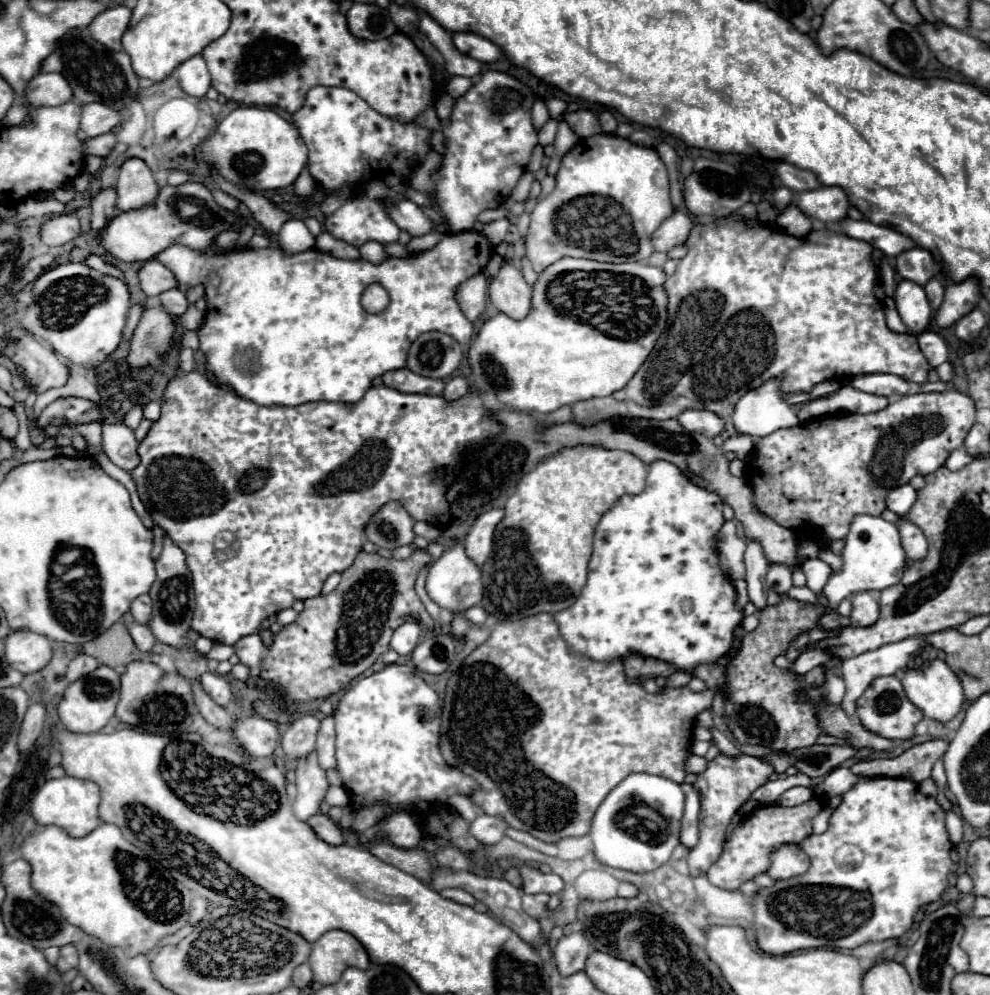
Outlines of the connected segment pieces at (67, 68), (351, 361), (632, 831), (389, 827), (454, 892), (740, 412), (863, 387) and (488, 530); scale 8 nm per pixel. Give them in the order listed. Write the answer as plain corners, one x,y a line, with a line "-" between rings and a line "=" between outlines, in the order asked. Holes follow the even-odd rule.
69,31
57,45
55,53
45,59
41,71
59,71
65,73
67,81
71,83
75,91
75,99
79,103
107,103
113,107
119,99
135,99
137,97
137,75
131,69
131,59
125,51
109,51
103,49
101,43
97,43
91,35
83,31
-
83,45
83,47
79,47
=
465,231
459,235
445,235
439,245
417,253
411,259
389,257
381,265
373,265
365,259
345,261
317,249
285,255
279,247
255,251
243,249
233,253
215,253
211,247
207,255
195,255
195,251
187,251
187,247
169,247
155,259
175,273
181,291
195,287
197,283
205,285
207,313
205,323
199,329
199,349
207,355
207,369
221,383
229,385
237,395
249,401
259,405
293,407
309,401
343,401
349,405
357,403
371,387
375,377
405,365
405,355
421,333
443,331
459,345
469,345
473,325
461,313
455,301
455,289
487,265
489,249
491,243
487,237
477,231
-
211,275
217,275
221,283
213,285
209,281
-
371,283
381,283
391,297
389,307
377,315
371,315
361,307
361,295
-
245,349
255,351
255,363
259,369
241,369
235,365
235,351
=
631,773
625,777
599,805
589,837
597,861
609,867
635,873
653,871
671,859
671,851
679,845
683,817
681,785
649,773
-
627,819
635,819
635,827
627,827
=
405,811
383,821
381,829
389,835
389,841
399,849
413,849
419,845
421,839
419,823
=
453,887
453,889
443,889
441,895
447,897
447,899
451,899
451,901
463,903
463,905
475,905
475,897
469,895
467,891
463,891
463,889
457,889
457,887
=
771,379
759,389
745,393
737,401
731,419
739,433
751,437
765,437
777,429
799,425
795,407
785,403
783,393
779,391
779,379
=
857,375
851,379
851,385
859,391
891,397
891,395
905,395
909,391
909,383
899,379
897,375
=
491,509
475,519
471,525
467,537
465,537
465,547
467,555
479,563
479,567
487,561
491,549
493,549
493,533
497,523
503,519
503,509

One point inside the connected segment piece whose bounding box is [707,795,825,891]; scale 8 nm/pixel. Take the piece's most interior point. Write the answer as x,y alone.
746,855

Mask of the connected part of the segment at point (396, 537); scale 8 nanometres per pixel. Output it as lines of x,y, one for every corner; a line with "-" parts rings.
385,503
365,525
365,537
377,547
395,549
401,545
413,543
413,519
407,511
395,503

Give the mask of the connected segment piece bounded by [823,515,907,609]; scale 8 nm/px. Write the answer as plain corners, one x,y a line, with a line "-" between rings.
857,515
851,523
851,531
845,537
845,549
843,549
843,569
839,573
833,573
823,587
823,595
827,597
829,605
837,609
839,601
849,597
851,593
859,591
883,591
895,583
901,581
903,569
905,569
905,551
901,547
899,539
899,529
885,521
883,517
873,517
873,515

